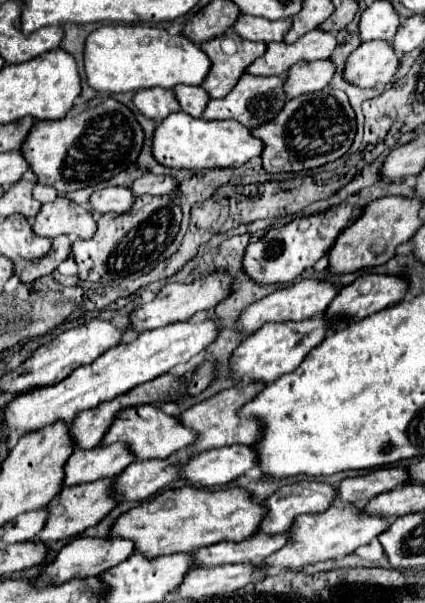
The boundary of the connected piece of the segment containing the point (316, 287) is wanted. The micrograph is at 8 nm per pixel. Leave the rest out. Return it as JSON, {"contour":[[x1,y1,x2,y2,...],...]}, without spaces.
{"contour":[[301,280,293,286,287,288,279,288,273,294,257,300,255,304,251,304,243,314,241,320,237,322,237,328,251,334,255,330,259,330,263,324,267,322,285,322,285,320,305,320,305,318,313,318,313,316,321,316,325,314,327,306,331,304,331,300,337,296,339,292,339,284,333,284,329,280]]}

